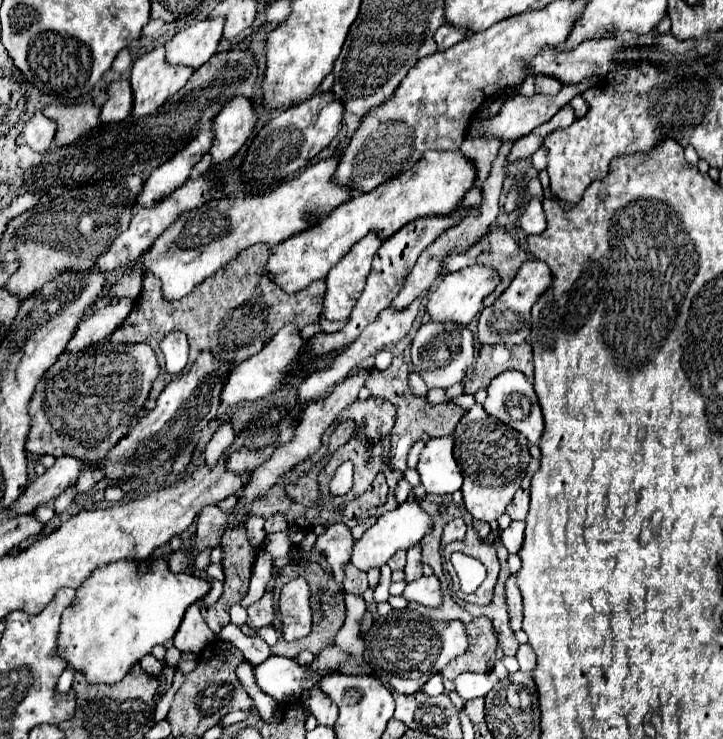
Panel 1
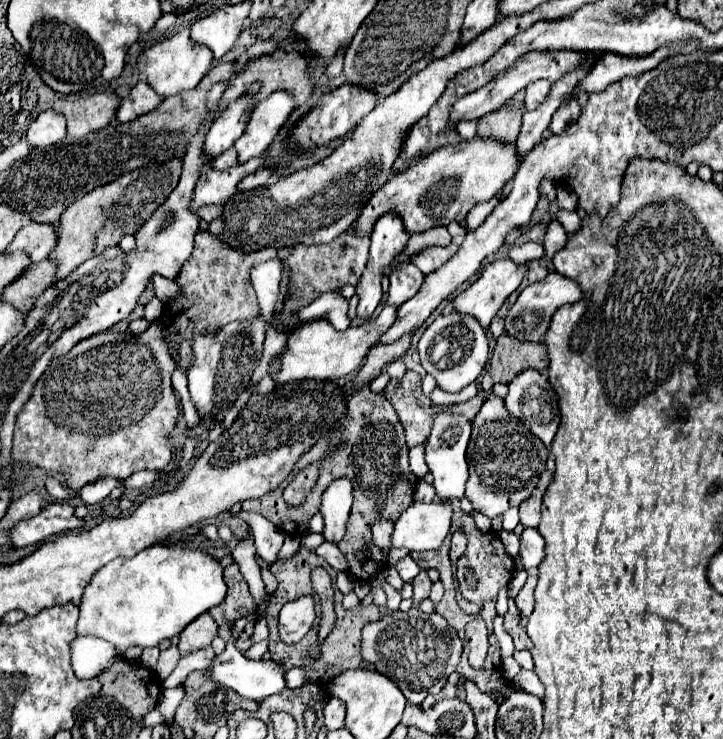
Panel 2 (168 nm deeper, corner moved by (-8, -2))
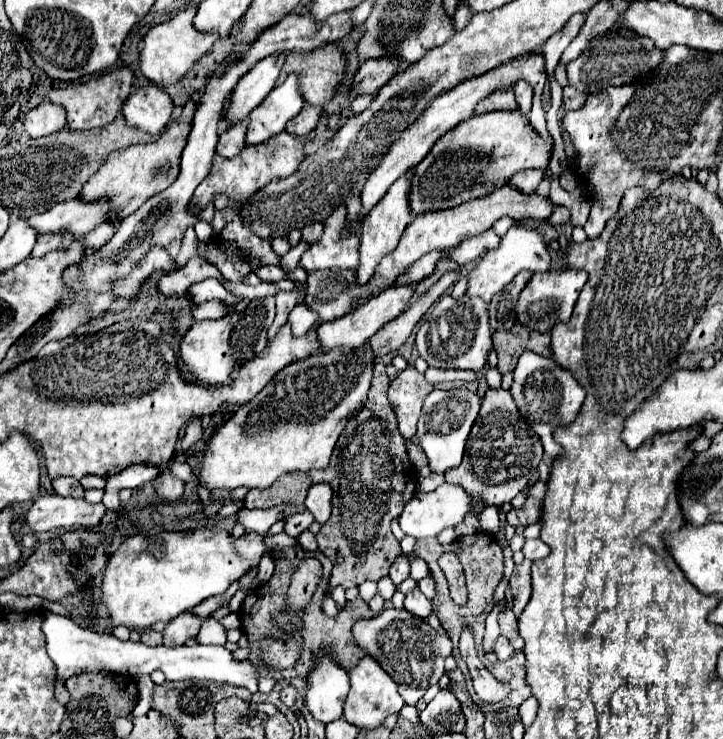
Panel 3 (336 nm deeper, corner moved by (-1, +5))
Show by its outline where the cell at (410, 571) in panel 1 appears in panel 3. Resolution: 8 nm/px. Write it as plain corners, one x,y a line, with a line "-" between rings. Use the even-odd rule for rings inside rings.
415,587
411,593
405,595
405,609
407,609
411,615
427,621
427,617
429,617
431,611
433,611
433,605
431,605
431,601
419,591
419,587

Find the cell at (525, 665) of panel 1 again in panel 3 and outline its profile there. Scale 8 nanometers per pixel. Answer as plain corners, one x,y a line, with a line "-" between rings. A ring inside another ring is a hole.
499,637
497,639
497,643
495,643
495,655
499,657
499,661
505,661
505,659
509,659
511,655
513,655
513,647
511,647
511,643
509,643
509,639
507,637

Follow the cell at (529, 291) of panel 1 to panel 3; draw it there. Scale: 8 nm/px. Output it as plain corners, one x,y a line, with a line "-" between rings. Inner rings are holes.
553,269
547,273
535,273
523,293
519,295
517,303
517,321
529,329
535,329
539,333
549,333
553,325
569,321
575,301
587,283
587,273
577,269

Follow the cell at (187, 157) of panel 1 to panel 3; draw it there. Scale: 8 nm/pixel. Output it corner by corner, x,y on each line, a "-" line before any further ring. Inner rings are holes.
273,53
261,59
247,75
243,75
235,87
231,103
227,107
227,123
235,125
249,115
275,87
275,81
285,63
285,53

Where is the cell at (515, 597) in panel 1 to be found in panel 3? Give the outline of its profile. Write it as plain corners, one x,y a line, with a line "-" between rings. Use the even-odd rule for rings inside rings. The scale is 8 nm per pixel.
529,559
519,563
519,567
515,565
515,571
511,575
511,589
513,589
511,611
519,617
531,597
531,561

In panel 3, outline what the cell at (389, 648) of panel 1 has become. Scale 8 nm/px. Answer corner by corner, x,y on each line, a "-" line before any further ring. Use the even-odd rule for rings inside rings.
385,609
381,615
369,621
357,621
353,635
355,641
359,641
357,645
367,649
367,653
399,685
399,693
409,705
415,705
425,695
425,691
441,679
441,675
445,673
443,661
451,655
453,649
447,633
437,633
429,627
427,621
417,621
417,617
407,613
405,609

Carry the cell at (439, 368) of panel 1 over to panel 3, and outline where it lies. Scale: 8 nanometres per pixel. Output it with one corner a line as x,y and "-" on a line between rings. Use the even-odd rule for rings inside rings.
443,297
425,315
417,331
417,349
429,367
439,369
471,369
479,371
487,365
489,351
493,349
491,327
489,327
489,305
479,297

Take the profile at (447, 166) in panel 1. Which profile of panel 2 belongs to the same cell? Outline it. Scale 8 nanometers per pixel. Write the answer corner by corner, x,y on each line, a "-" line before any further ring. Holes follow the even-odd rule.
474,138
470,142
460,140
458,146
444,146
436,152
420,158
412,168
404,172
392,174
388,182
374,192
370,202
364,206
360,218
348,228
358,238
370,236
376,220
386,212
394,212
404,220
404,228
408,234
426,232
434,226
448,226
450,222
464,224
466,214
482,202
494,198
502,186
514,178
520,158
514,144
502,144
498,140
482,140

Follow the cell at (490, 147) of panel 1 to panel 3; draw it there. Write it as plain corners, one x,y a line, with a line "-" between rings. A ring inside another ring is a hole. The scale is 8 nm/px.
513,85
509,89
499,89
497,93
491,93
491,97
485,97
485,101
479,101
475,107
475,113
489,113
489,111
511,111
517,109

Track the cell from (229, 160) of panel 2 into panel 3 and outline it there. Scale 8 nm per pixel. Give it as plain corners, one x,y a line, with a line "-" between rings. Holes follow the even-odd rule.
245,117
245,121
227,127
221,135
219,135
219,145
217,145
217,153
223,157
235,157
241,153
241,149
245,147
245,135
247,135
247,125
249,119

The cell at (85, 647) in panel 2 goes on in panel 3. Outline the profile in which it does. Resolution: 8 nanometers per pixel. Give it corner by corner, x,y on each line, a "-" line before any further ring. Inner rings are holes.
45,611
43,625
47,637
47,655
53,659
57,667
57,679
67,681
69,677
85,671
113,671
119,675
139,675
139,673
153,673
155,669
163,671
167,681
179,679
207,679
217,683
233,683
237,687
245,687
251,693
257,693
257,679
259,667
251,665
249,661
235,661
231,651
221,645
195,645
195,647
149,647
145,643
135,641
121,641
113,635
103,635
87,627
79,627
69,617

